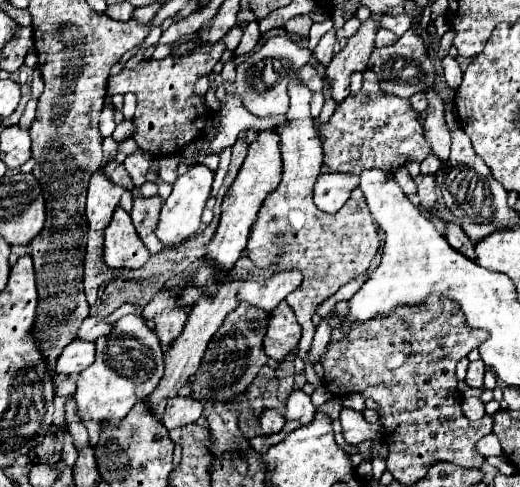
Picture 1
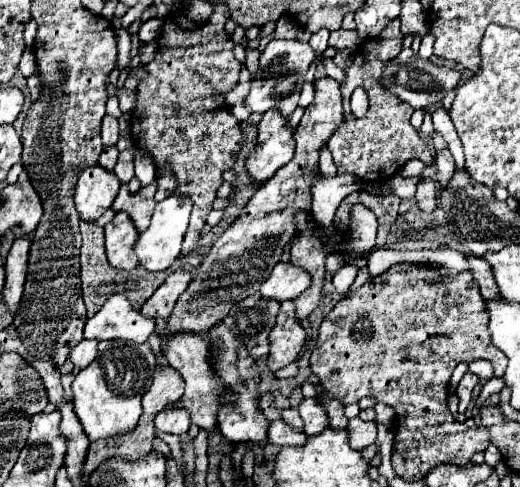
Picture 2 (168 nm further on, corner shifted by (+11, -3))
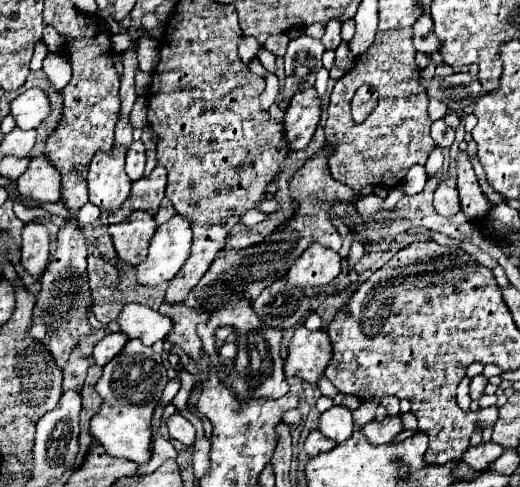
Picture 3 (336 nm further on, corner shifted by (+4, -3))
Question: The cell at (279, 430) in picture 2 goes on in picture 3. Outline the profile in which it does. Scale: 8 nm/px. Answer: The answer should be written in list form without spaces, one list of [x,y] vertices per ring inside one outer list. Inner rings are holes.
[[[315,429],[315,431],[309,431],[309,435],[307,435],[305,443],[303,443],[303,449],[305,449],[305,453],[307,453],[309,457],[315,457],[315,455],[319,455],[319,453],[323,453],[323,451],[333,449],[333,447],[335,447],[335,441],[323,437],[317,429]]]

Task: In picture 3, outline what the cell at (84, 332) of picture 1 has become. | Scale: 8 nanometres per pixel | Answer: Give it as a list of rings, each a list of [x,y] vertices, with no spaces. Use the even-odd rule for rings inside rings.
[[[131,303],[123,307],[123,313],[119,313],[119,329],[129,337],[139,337],[145,345],[153,345],[159,339],[165,339],[171,331],[171,319],[153,311],[147,305]]]

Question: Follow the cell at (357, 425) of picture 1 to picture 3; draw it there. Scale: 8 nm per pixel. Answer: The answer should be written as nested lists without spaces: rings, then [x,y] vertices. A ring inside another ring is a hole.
[[[387,417],[385,421],[371,421],[371,423],[363,425],[363,435],[367,437],[367,441],[371,441],[371,445],[391,443],[393,437],[401,431],[403,431],[403,427],[401,427],[399,417]]]

